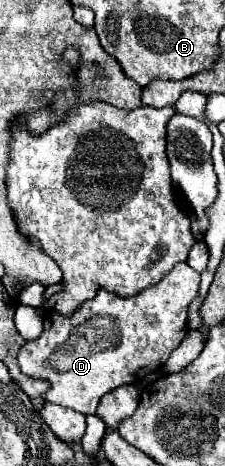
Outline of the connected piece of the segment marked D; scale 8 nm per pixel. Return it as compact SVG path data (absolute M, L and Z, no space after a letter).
M179 262L159 284L139 292L137 296L121 298L99 290L99 294L91 302L83 304L71 318L43 312L43 334L37 340L25 342L19 352L21 372L51 382L51 390L45 394L47 402L77 410L81 414L95 414L99 400L107 392L131 382L139 384L147 374L159 370L167 362L169 354L183 342L189 334L189 304L199 298L199 284L201 276L187 262Z

